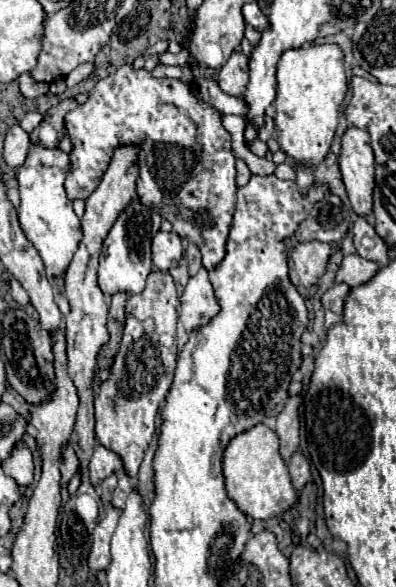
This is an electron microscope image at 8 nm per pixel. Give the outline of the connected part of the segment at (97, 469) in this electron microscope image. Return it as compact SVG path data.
M98 444L90 460L90 482L98 486L104 478L108 478L111 474L118 474L122 470L124 470L122 458L116 452Z

